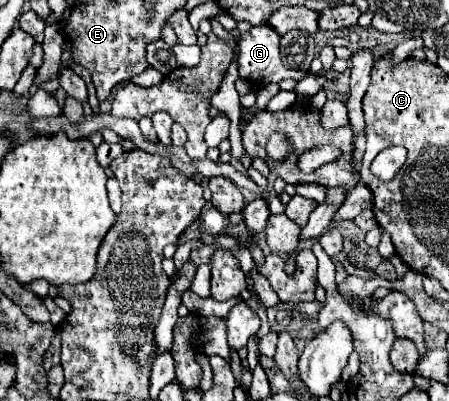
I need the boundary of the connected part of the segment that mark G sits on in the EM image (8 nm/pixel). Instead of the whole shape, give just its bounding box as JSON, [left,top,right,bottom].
[238,24,306,86]

